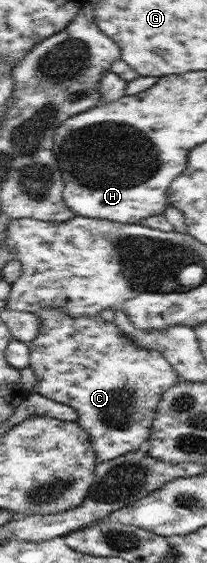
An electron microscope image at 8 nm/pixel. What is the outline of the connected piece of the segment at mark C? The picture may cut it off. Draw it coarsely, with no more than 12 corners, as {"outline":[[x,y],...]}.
{"outline":[[35,313],[33,392],[97,464],[145,447],[181,380],[101,315]]}

